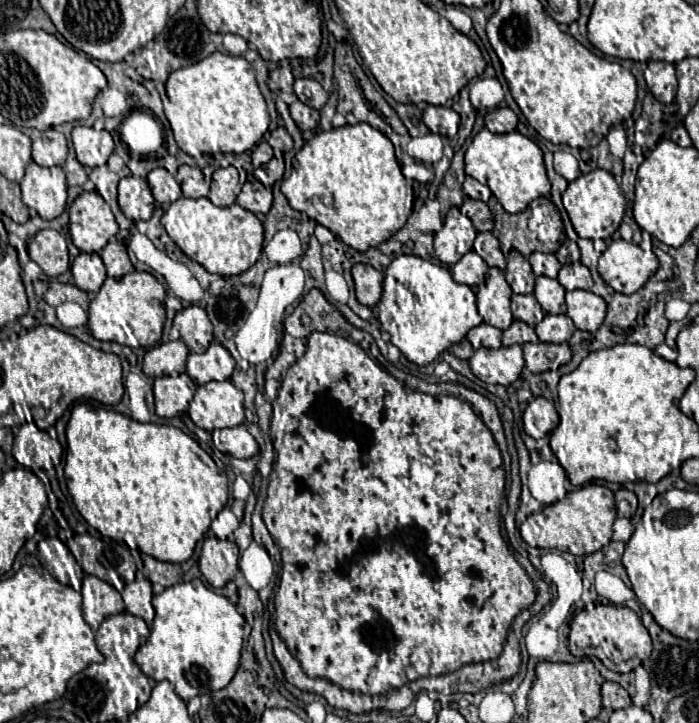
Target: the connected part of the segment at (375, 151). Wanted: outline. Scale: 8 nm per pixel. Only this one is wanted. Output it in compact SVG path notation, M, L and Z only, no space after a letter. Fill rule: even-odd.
M368 123L316 133L294 157L297 165L282 183L290 207L328 227L356 251L368 251L400 231L412 213L414 193L394 155L392 141Z

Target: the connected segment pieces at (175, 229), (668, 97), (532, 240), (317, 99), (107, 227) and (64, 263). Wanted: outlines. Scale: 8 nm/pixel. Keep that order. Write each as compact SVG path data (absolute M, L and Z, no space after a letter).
M180 197L174 201L162 215L162 225L168 231L170 239L192 259L198 261L208 273L232 277L250 269L262 253L264 227L262 221L232 203L228 207L216 207L208 197L186 199Z
M650 61L646 71L644 71L644 79L648 83L648 89L656 97L656 101L672 103L672 99L676 95L676 89L678 89L676 71L674 71L672 63Z
M492 195L488 201L488 207L492 211L494 217L494 229L492 233L498 237L504 255L508 255L512 249L518 249L524 257L528 257L530 253L540 249L540 241L534 233L528 231L526 223L530 217L530 211L541 204L532 201L526 208L526 211L520 213L506 213L504 207L498 203L498 199Z
M308 77L296 79L294 93L302 103L306 103L308 107L314 107L314 109L322 109L328 101L328 93L322 89L322 85Z
M82 191L68 207L72 243L84 253L98 253L118 233L110 205L98 191Z
M54 229L38 231L28 243L28 255L48 277L58 277L70 267L66 239Z

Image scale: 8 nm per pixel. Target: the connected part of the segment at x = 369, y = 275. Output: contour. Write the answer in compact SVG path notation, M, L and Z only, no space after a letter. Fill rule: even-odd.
M358 263L358 265L352 267L352 277L354 277L354 283L356 283L358 301L366 307L374 307L382 297L384 275L378 269L374 269L372 265Z

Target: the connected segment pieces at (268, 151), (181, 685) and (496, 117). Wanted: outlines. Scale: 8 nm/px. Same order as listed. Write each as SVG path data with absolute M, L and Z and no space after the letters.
M260 141L260 143L254 147L254 151L252 151L252 165L254 165L254 167L266 165L273 157L272 147L270 147L266 141Z
M200 579L166 587L160 595L152 597L152 605L156 609L156 617L150 637L134 655L134 661L138 663L142 673L146 677L152 677L154 681L170 681L184 701L226 687L238 669L244 639L249 635L250 629L246 619L236 611L236 605L228 597L210 591Z
M502 107L486 113L486 127L492 133L510 133L516 129L516 123L518 123L518 117L510 107Z

